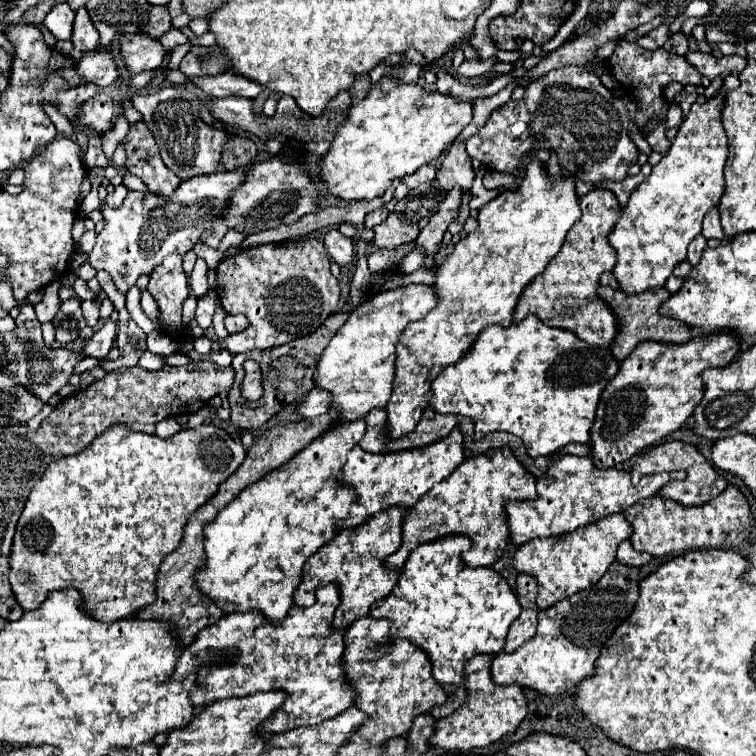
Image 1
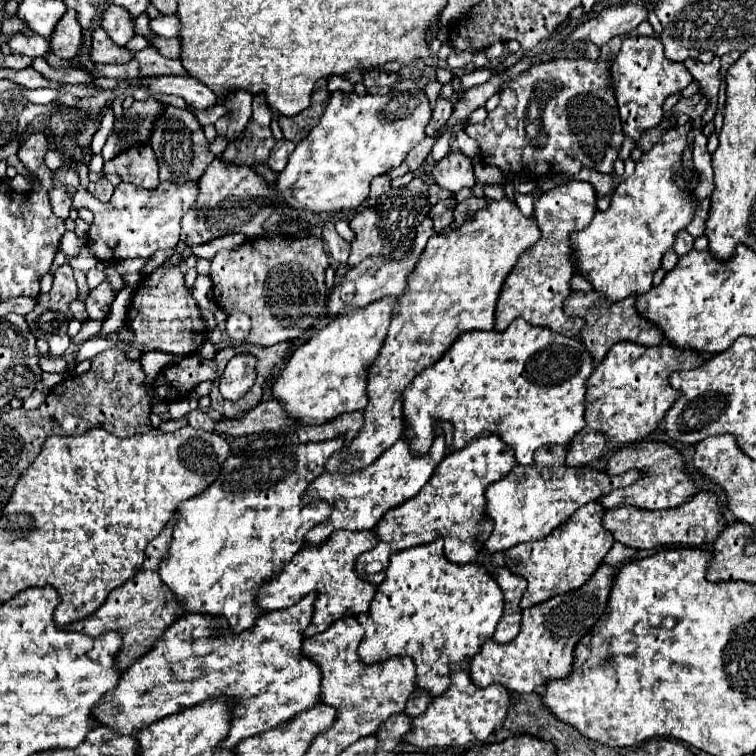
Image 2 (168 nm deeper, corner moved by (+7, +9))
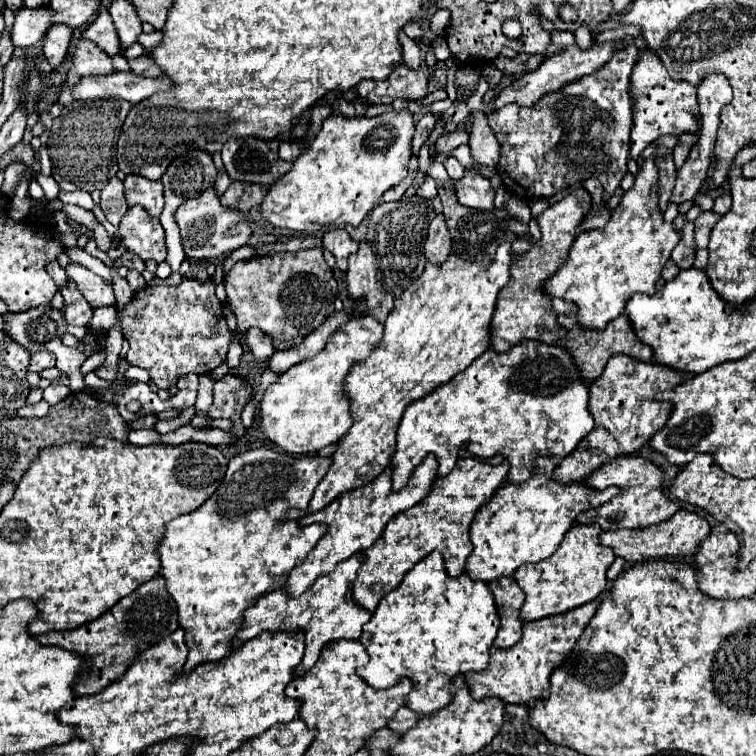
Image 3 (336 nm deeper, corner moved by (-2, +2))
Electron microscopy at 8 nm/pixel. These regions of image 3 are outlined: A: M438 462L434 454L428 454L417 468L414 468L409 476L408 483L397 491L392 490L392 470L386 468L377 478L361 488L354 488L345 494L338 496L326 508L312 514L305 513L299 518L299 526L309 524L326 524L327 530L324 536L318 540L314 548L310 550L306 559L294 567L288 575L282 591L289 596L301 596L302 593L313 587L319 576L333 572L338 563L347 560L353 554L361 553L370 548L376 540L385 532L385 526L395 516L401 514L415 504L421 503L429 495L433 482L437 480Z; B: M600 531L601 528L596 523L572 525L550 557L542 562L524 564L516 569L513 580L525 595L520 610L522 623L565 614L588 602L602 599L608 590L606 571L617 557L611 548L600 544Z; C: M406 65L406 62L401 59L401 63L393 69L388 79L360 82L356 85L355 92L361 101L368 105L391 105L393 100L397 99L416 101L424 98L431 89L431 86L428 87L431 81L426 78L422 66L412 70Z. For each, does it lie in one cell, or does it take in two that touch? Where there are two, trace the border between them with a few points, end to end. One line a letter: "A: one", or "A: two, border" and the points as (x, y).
A: one
B: one
C: one

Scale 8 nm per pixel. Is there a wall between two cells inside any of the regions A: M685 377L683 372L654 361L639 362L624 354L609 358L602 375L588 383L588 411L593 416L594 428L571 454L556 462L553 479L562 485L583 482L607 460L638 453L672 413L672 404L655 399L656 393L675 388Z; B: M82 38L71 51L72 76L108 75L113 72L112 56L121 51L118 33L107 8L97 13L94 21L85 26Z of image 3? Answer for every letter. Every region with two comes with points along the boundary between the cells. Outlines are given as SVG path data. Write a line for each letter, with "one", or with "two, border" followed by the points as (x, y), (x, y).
A: one
B: two, border (81, 39), (88, 39), (95, 43), (111, 57)

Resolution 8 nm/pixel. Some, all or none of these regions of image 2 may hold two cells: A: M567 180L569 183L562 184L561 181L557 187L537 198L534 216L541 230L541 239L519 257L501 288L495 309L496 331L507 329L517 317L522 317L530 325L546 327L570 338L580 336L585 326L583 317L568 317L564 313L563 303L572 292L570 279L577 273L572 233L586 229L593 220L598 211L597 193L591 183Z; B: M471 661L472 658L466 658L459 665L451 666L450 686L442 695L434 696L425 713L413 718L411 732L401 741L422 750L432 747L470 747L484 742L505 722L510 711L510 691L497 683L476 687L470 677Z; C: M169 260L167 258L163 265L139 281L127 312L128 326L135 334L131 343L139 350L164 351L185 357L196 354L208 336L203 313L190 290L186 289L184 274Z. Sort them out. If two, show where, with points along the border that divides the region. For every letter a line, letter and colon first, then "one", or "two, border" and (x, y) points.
A: one
B: one
C: one

